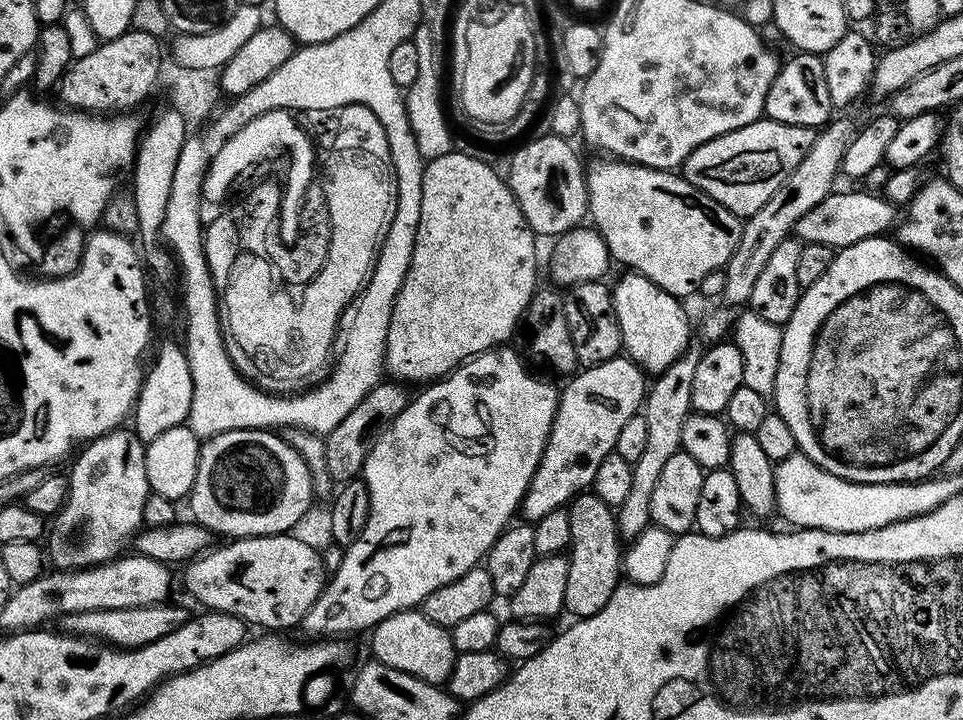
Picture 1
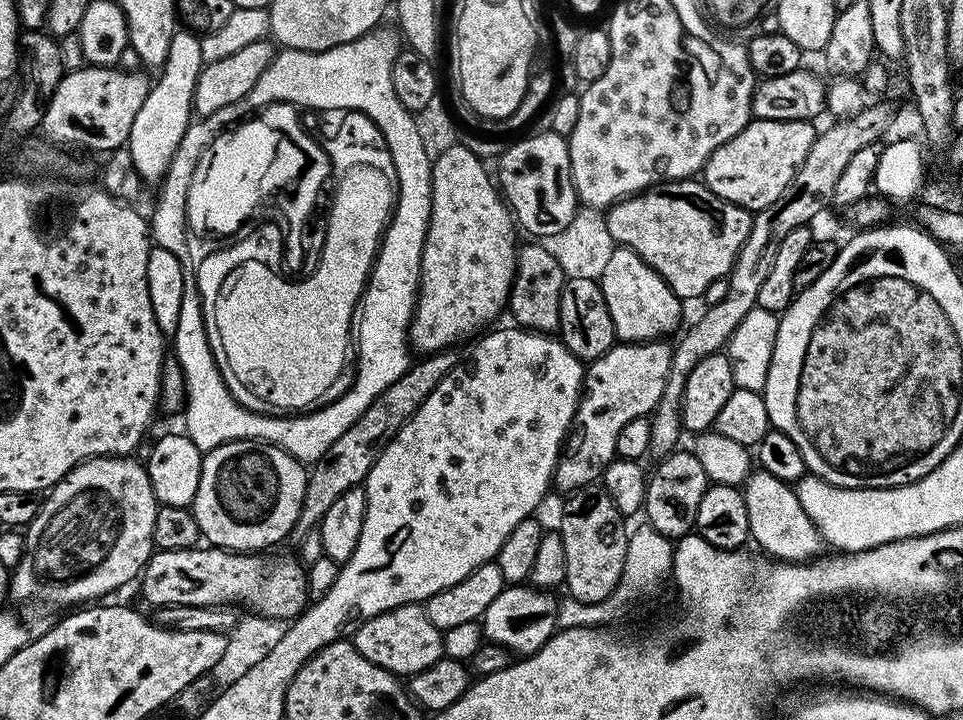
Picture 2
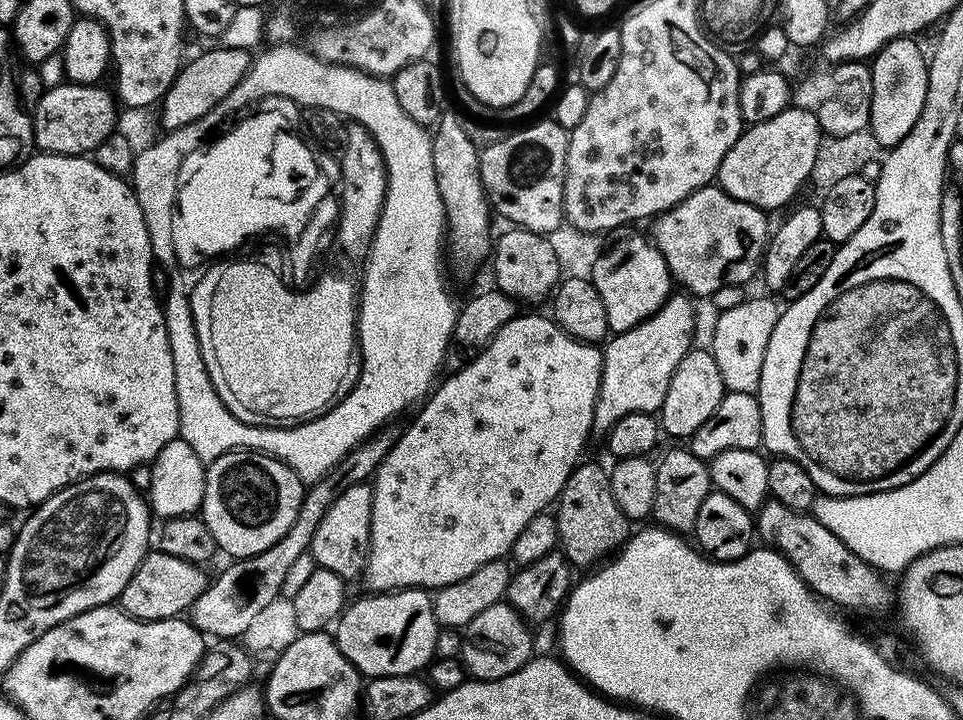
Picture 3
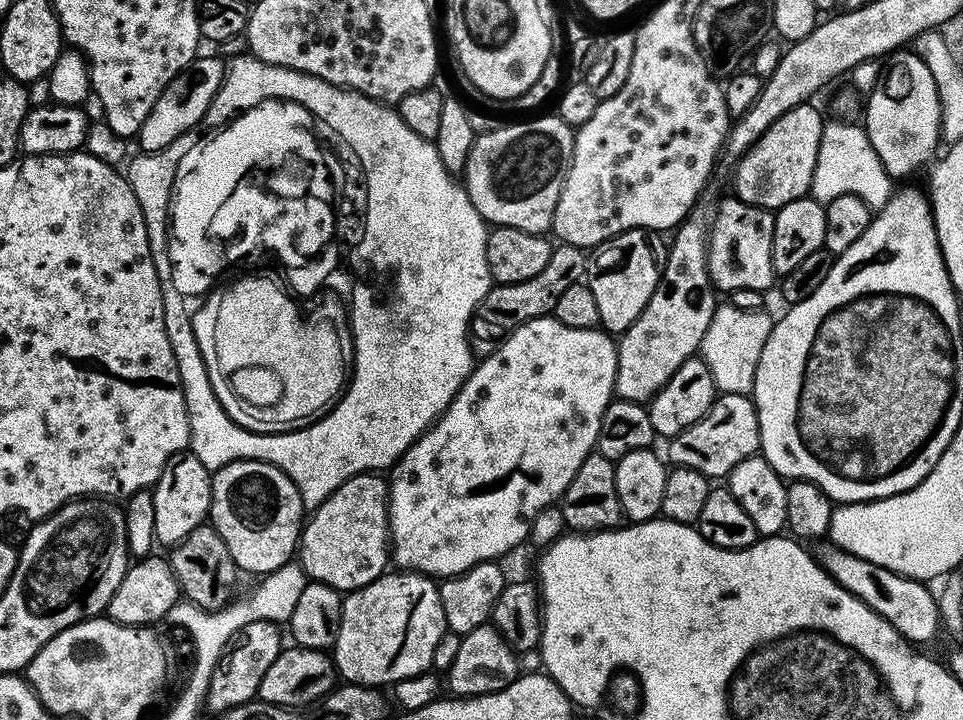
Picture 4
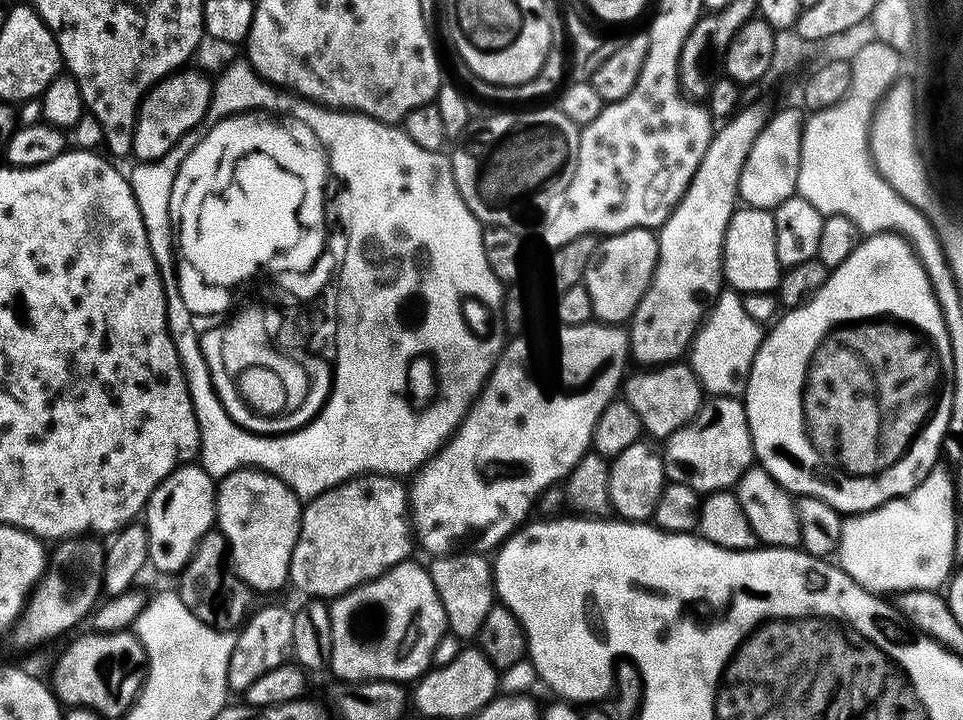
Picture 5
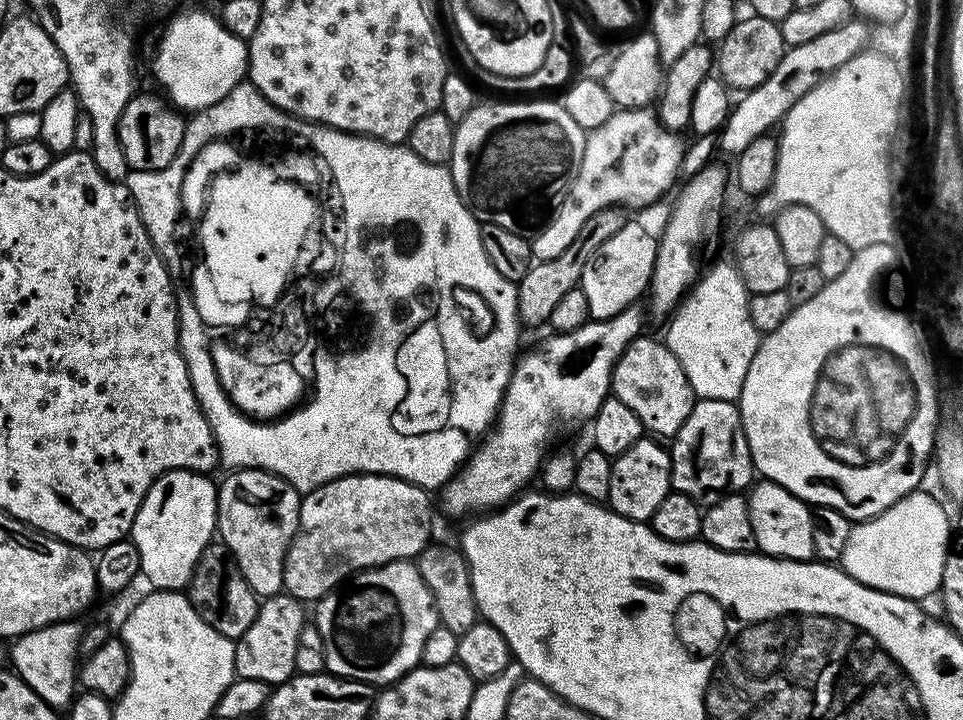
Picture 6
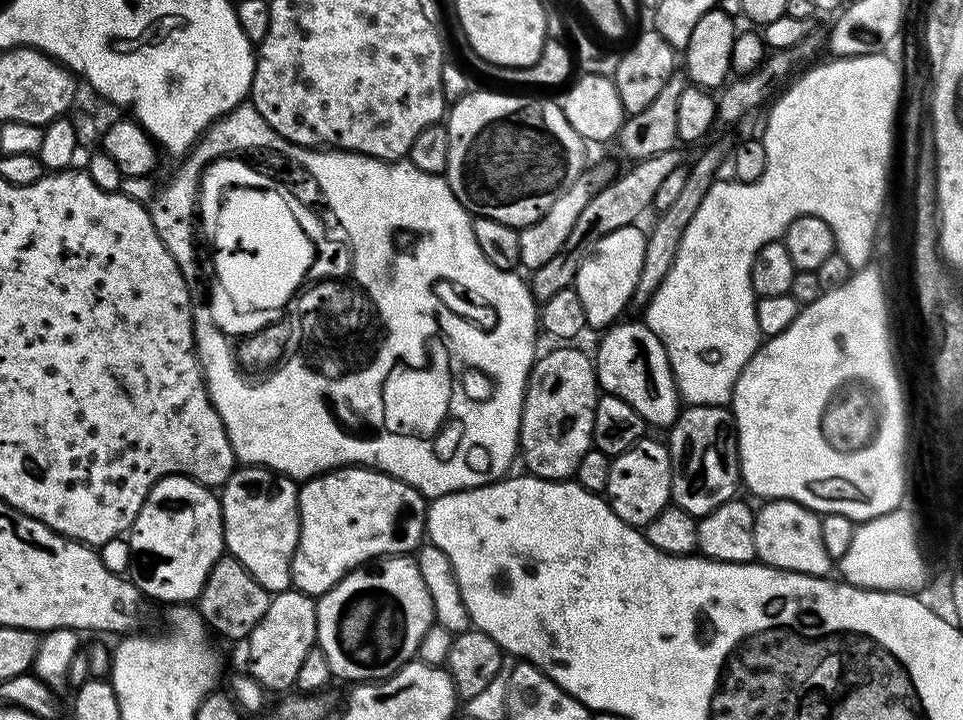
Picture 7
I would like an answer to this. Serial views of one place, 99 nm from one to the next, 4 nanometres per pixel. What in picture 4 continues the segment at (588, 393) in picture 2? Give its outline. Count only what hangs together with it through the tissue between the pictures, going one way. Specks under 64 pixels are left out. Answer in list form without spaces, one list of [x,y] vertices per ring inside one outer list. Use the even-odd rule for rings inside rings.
[[[700,210],[693,211],[688,219],[683,220],[675,229],[676,237],[667,245],[668,260],[664,263],[664,269],[660,271],[660,281],[650,294],[650,302],[646,310],[635,320],[630,327],[619,337],[616,349],[616,390],[615,395],[621,400],[634,400],[637,402],[651,401],[659,388],[664,388],[666,382],[690,357],[700,351],[700,343],[710,330],[710,322],[714,318],[718,307],[718,289],[712,284],[708,273],[708,230],[709,217],[703,216]]]

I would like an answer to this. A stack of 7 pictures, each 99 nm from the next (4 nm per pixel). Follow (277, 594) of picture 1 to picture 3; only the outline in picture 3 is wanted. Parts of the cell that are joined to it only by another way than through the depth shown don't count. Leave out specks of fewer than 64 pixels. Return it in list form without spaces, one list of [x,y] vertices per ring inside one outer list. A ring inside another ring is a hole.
[[[158,550],[149,551],[138,570],[131,576],[118,598],[121,611],[137,620],[167,620],[185,613],[202,591],[208,587],[210,580],[204,570],[172,555],[162,554]]]

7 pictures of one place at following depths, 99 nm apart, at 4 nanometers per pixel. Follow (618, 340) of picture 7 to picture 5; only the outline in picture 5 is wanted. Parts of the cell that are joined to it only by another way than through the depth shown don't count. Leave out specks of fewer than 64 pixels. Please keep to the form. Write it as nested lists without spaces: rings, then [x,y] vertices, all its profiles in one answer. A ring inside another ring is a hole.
[[[673,362],[636,371],[640,372],[633,376],[632,373],[625,375],[622,381],[622,399],[633,408],[634,414],[638,414],[647,435],[667,438],[696,417],[700,405],[706,399],[706,393],[687,363]]]

